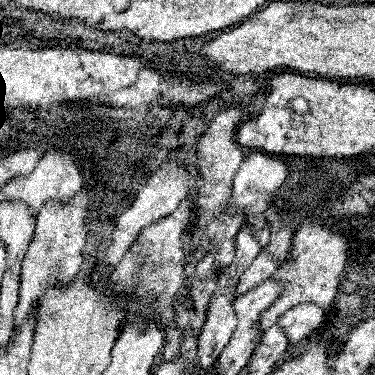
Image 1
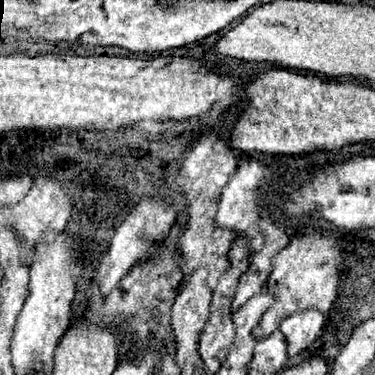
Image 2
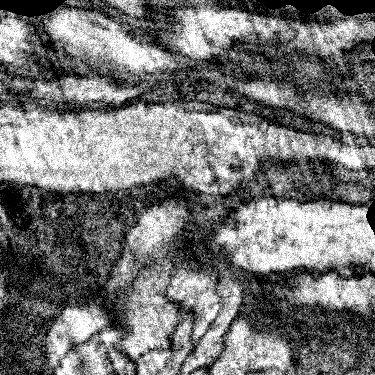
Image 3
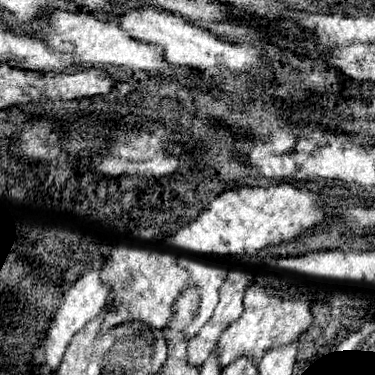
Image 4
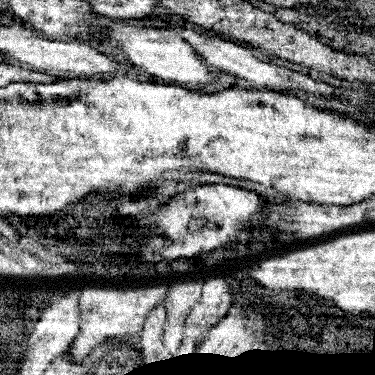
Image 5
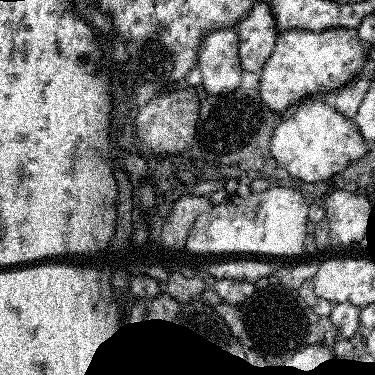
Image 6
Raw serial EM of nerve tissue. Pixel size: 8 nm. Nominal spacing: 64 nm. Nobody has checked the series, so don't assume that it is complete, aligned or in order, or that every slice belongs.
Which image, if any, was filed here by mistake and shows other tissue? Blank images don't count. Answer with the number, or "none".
6

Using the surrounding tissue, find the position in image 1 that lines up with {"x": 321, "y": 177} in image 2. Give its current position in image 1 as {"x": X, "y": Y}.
{"x": 321, "y": 178}

